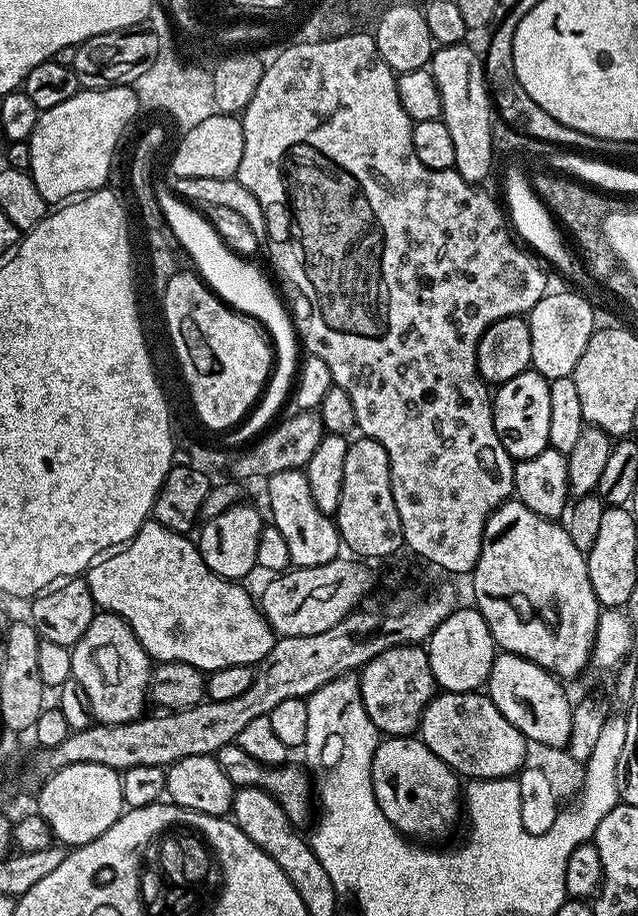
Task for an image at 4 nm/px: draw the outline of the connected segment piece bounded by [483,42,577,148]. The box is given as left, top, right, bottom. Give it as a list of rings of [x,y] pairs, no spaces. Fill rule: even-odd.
[[[490,42],[490,48],[483,57],[485,80],[489,84],[489,95],[492,97],[493,107],[497,117],[500,117],[506,123],[524,135],[527,139],[533,139],[547,144],[562,144],[564,148],[576,148],[576,140],[572,136],[576,130],[570,127],[562,126],[556,119],[550,117],[550,114],[538,106],[530,94],[526,93],[522,84],[517,80],[517,74],[514,70],[513,44],[493,44]]]

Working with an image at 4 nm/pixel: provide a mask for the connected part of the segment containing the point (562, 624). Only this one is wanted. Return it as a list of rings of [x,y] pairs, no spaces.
[[[515,498],[505,500],[504,503],[499,504],[488,515],[488,521],[484,527],[484,545],[478,554],[476,567],[470,573],[470,579],[472,579],[472,596],[476,599],[474,601],[474,607],[477,612],[482,614],[482,618],[486,618],[486,622],[490,626],[490,634],[494,638],[497,649],[500,652],[518,654],[522,658],[526,658],[530,662],[542,666],[547,672],[555,673],[564,682],[568,682],[571,676],[578,675],[584,667],[589,667],[592,658],[592,647],[596,645],[596,627],[600,621],[602,609],[598,598],[594,594],[594,586],[590,586],[588,557],[585,552],[578,550],[578,546],[574,546],[574,542],[570,542],[570,534],[563,523],[555,520],[547,520],[545,516],[534,514],[534,510],[527,508],[521,500]]]

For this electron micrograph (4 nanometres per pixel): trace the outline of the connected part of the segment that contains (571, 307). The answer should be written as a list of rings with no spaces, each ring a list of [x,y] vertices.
[[[549,291],[526,314],[530,326],[530,358],[532,368],[550,382],[572,375],[586,342],[590,342],[593,332],[598,327],[596,312],[584,296],[576,292]]]

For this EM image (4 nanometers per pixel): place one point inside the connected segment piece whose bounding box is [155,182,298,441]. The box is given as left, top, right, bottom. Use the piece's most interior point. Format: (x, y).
(237, 282)

